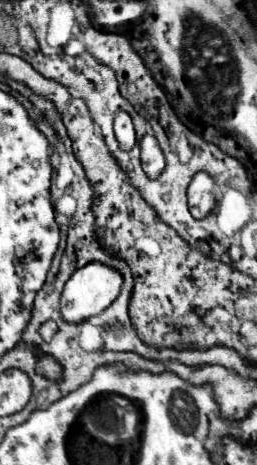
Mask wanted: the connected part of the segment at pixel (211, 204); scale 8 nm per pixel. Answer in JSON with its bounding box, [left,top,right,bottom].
[187,172,215,220]

